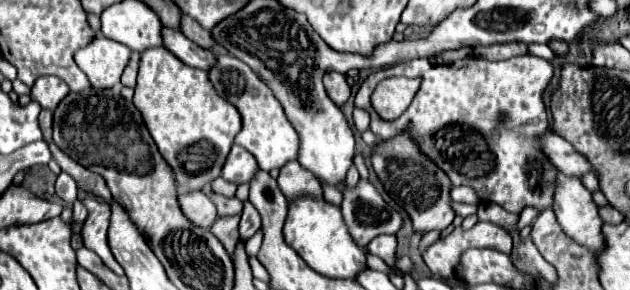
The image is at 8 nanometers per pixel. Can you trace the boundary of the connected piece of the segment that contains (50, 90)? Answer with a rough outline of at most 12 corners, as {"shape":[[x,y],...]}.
{"shape":[[40,77],[30,89],[32,101],[54,111],[68,95],[58,77]]}

